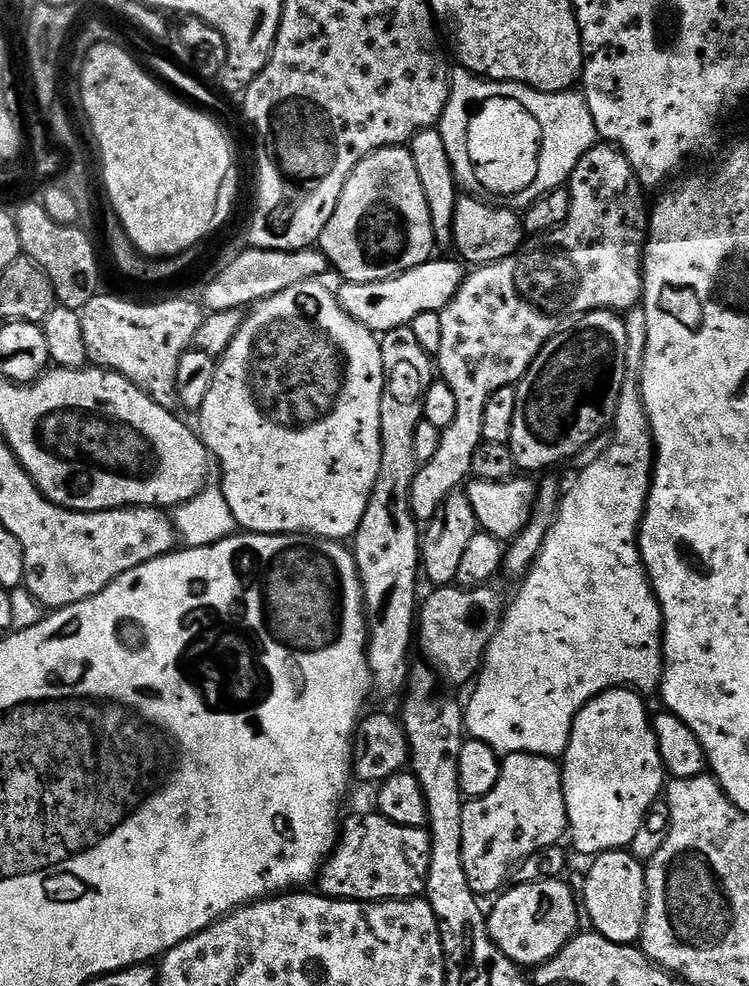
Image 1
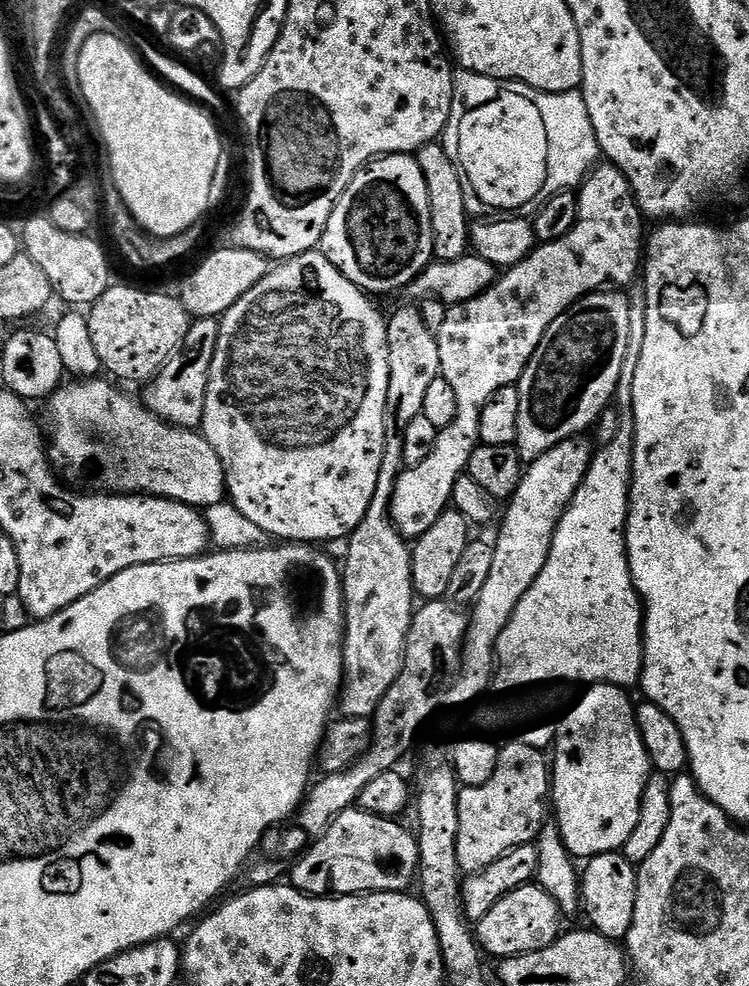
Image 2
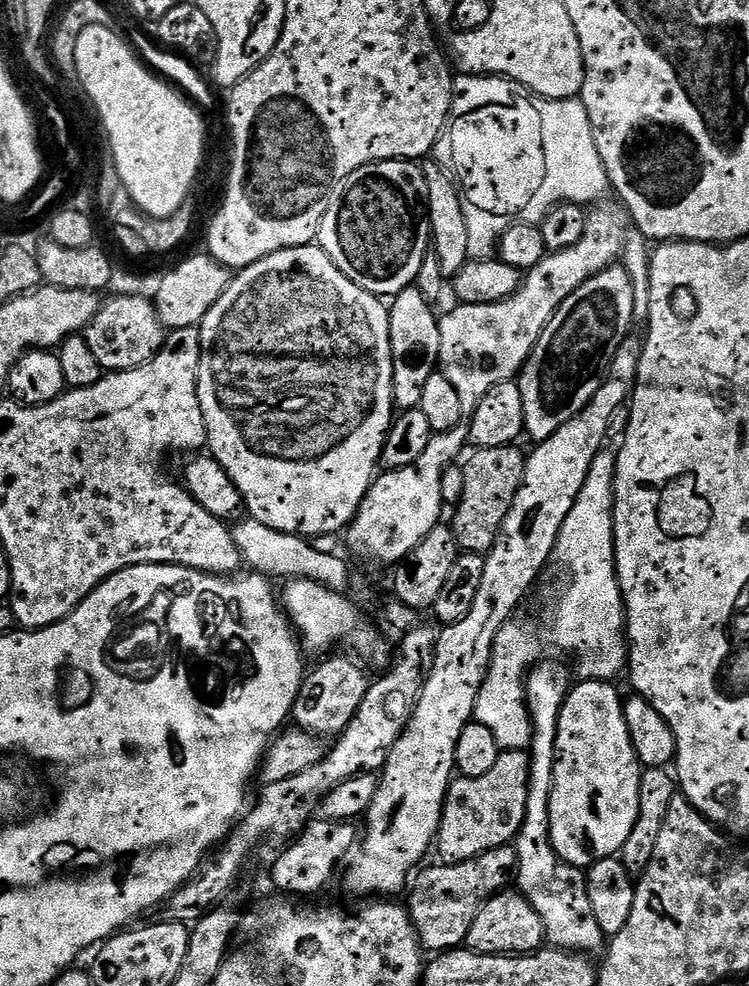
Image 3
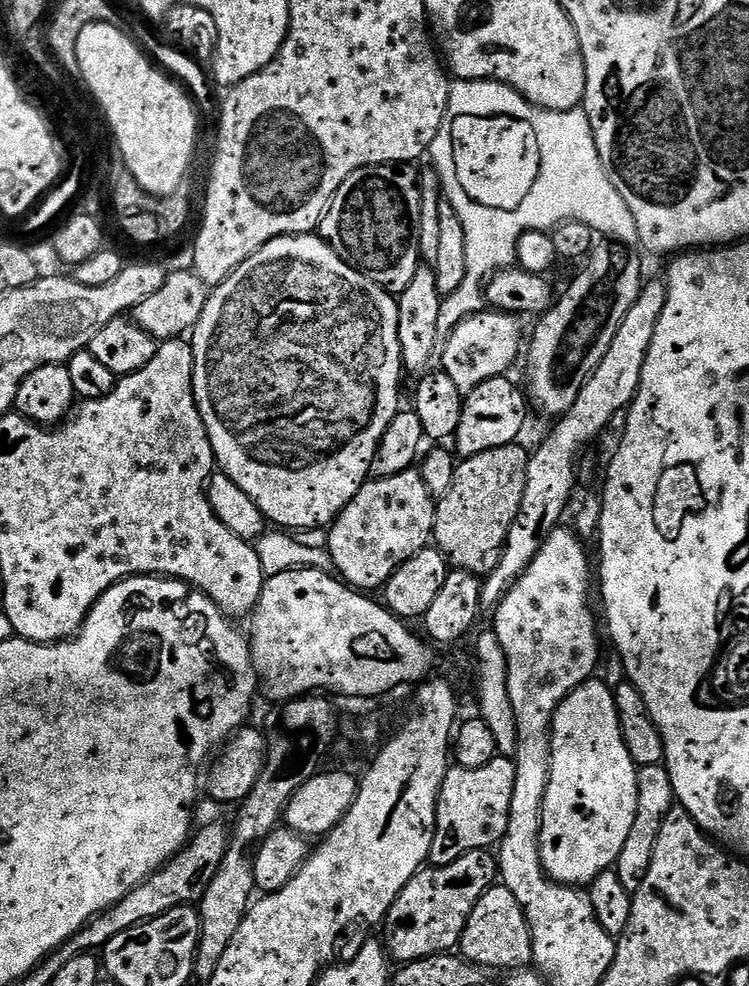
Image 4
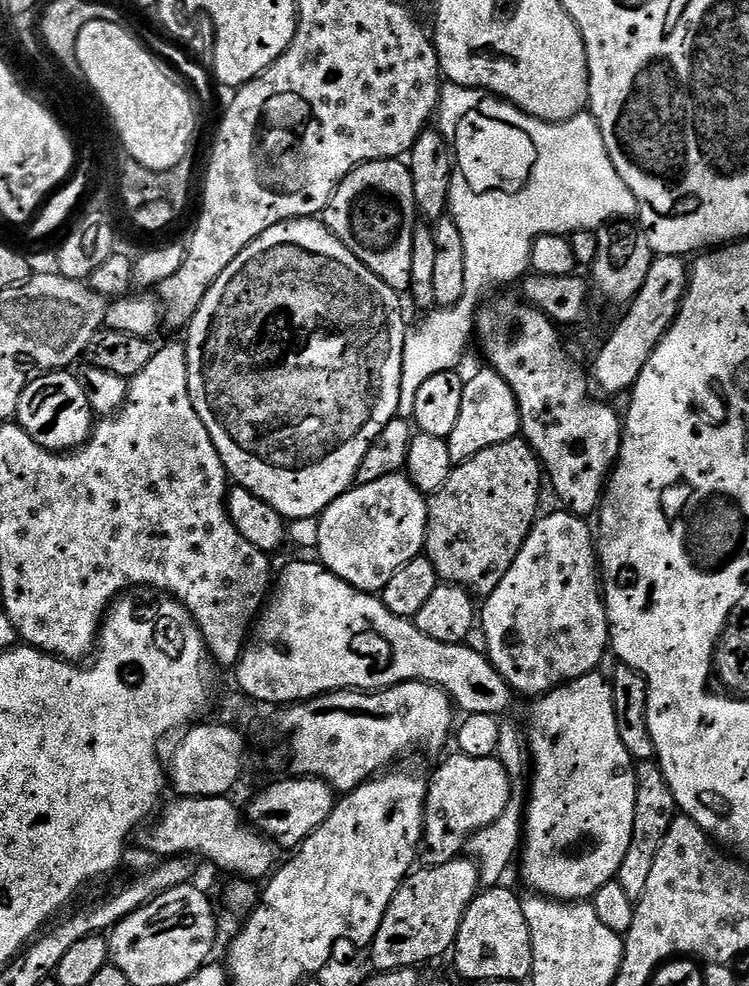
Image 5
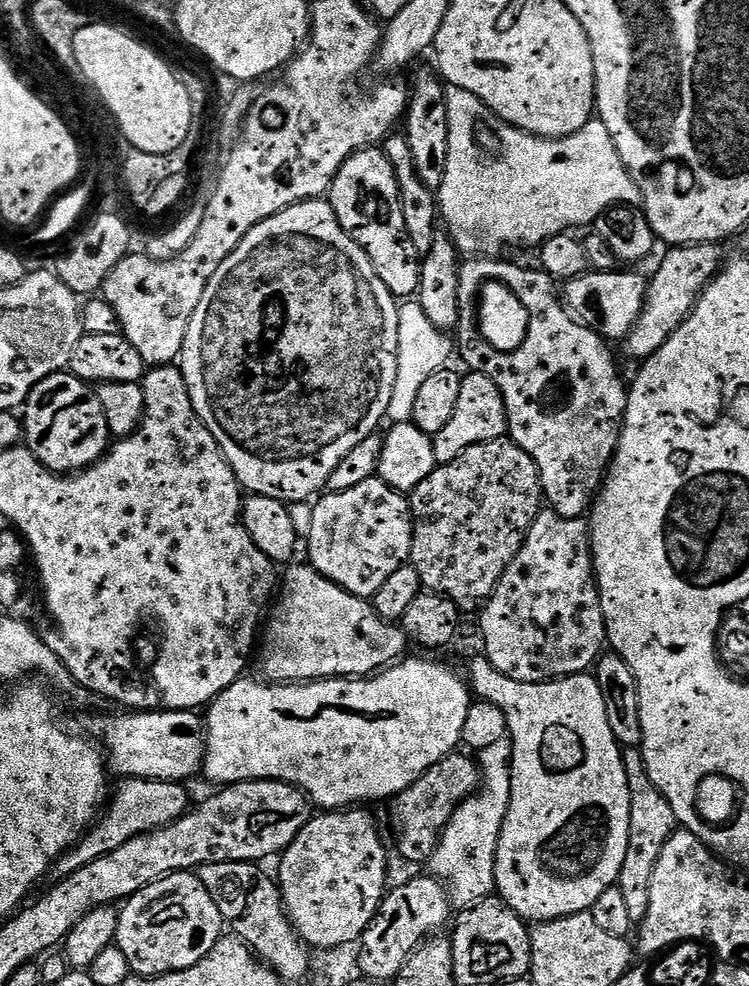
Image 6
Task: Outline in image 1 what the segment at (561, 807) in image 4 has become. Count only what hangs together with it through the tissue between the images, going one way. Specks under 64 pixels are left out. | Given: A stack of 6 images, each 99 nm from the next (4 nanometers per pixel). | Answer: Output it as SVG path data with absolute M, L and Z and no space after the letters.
M611 688L588 701L586 707L574 718L570 742L562 757L564 797L568 815L567 835L572 844L587 858L602 852L624 850L631 845L644 815L661 799L666 788L664 763L658 754L656 735L650 723L650 712L644 705L645 697L630 688Z

